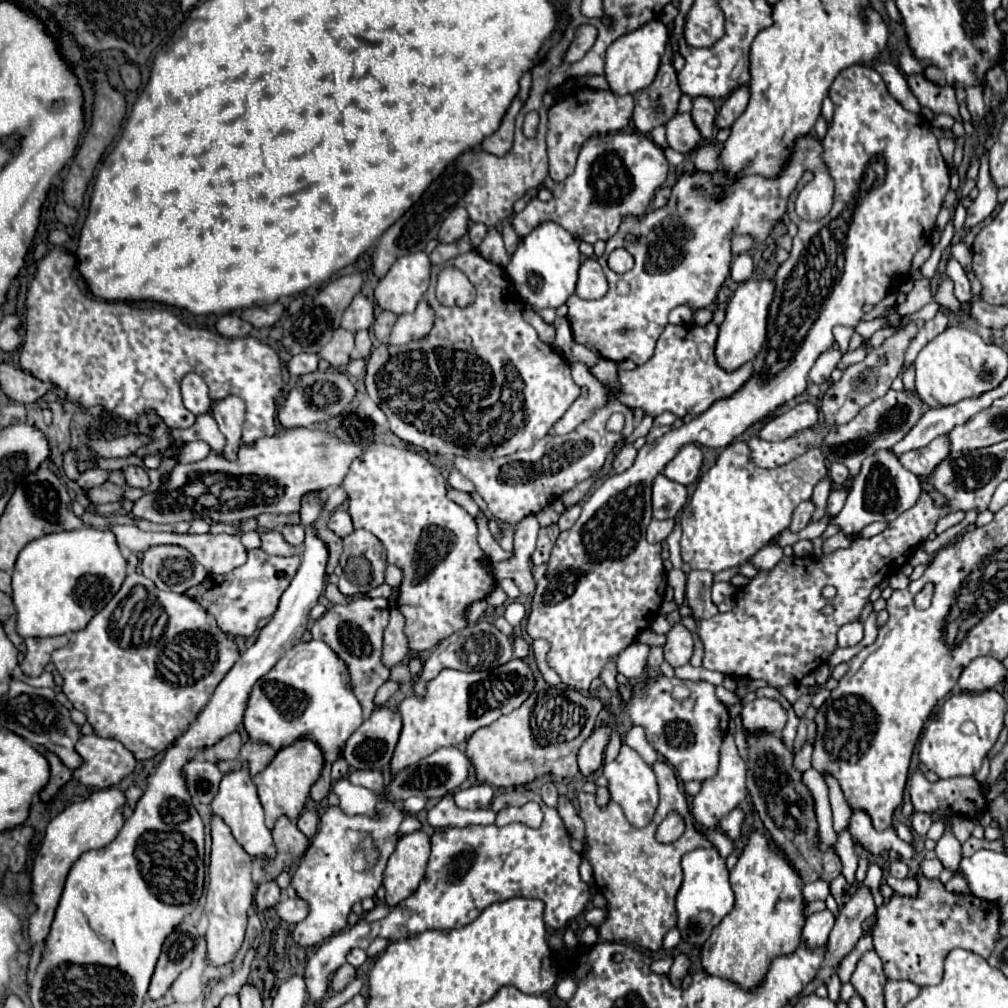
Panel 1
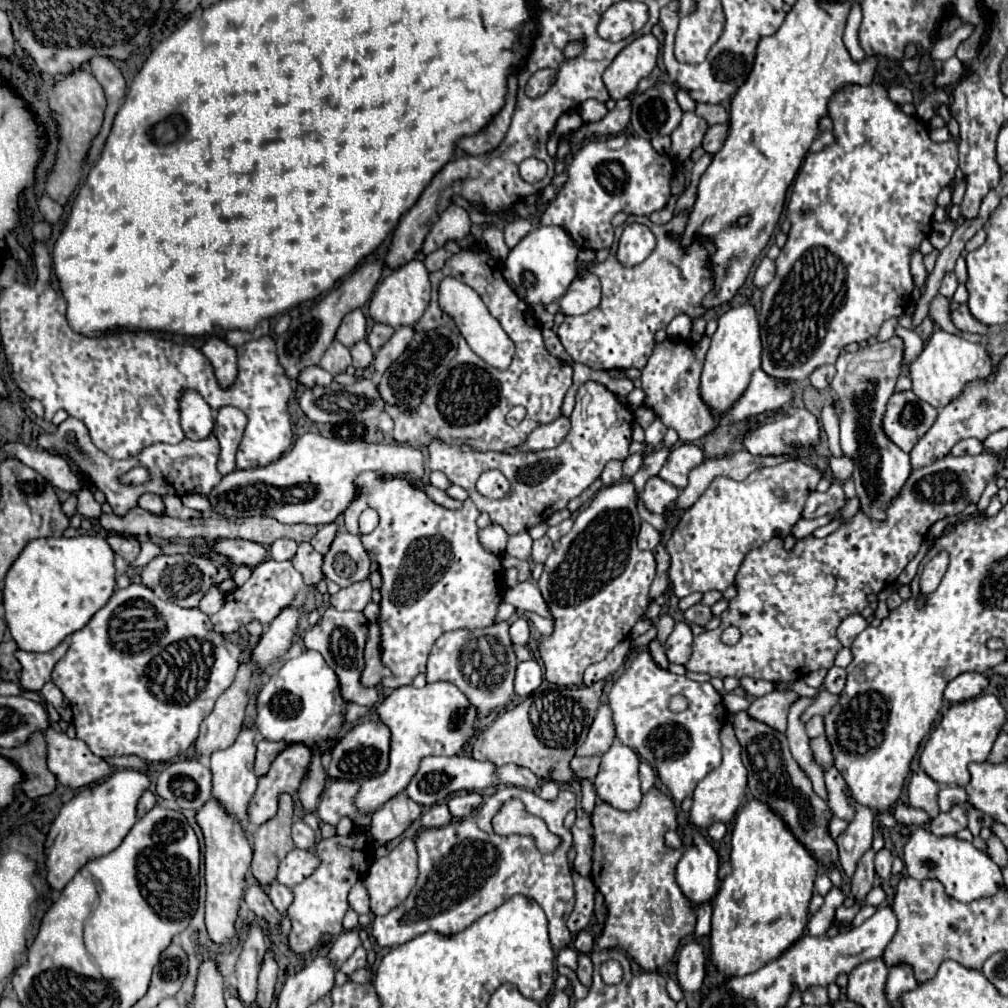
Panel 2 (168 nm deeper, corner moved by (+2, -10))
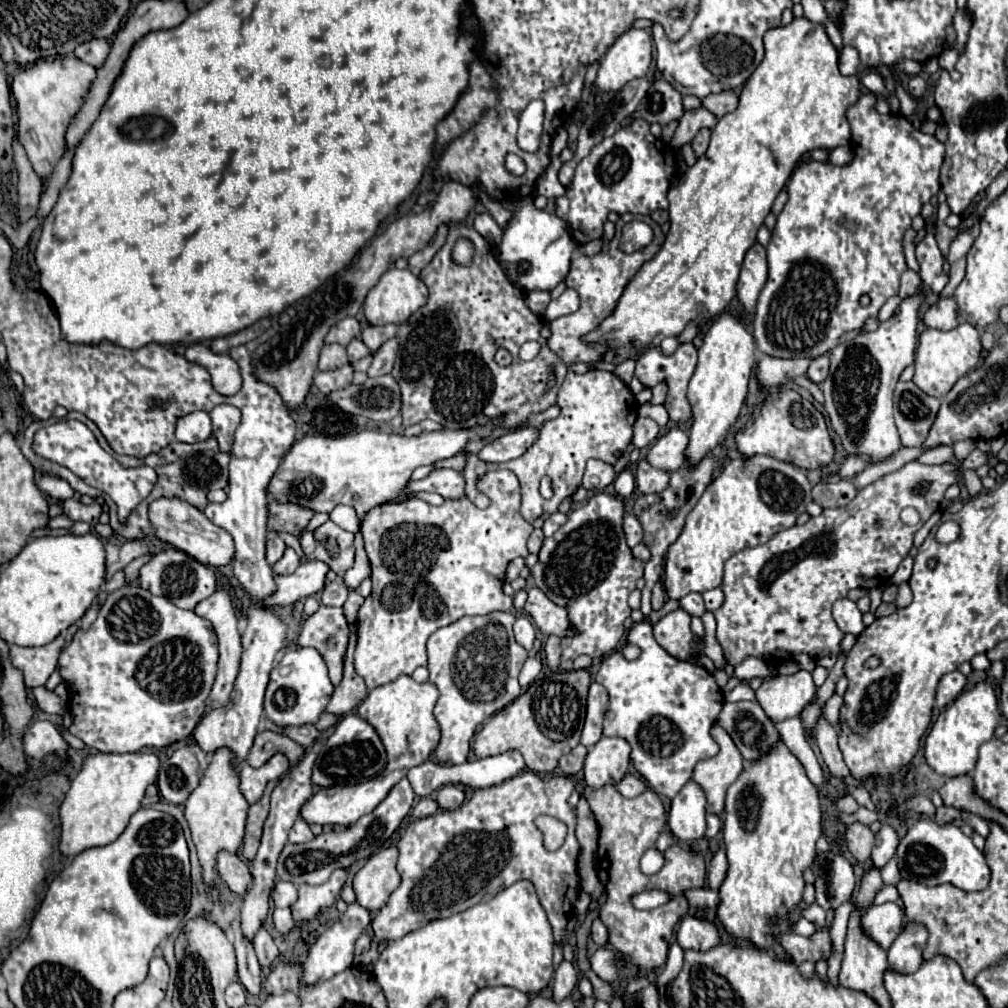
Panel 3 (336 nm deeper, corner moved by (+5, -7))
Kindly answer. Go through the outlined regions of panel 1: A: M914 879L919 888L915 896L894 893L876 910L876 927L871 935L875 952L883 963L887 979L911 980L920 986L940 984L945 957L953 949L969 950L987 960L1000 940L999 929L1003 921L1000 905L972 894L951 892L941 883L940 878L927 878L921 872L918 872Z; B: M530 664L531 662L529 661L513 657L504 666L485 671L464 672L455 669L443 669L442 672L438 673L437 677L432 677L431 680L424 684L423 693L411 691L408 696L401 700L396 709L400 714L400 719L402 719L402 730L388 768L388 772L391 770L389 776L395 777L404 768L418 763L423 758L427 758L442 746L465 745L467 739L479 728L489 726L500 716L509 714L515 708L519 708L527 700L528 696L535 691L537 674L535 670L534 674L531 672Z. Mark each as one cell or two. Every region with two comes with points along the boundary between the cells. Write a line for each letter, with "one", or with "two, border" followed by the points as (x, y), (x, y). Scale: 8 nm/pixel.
A: one
B: one

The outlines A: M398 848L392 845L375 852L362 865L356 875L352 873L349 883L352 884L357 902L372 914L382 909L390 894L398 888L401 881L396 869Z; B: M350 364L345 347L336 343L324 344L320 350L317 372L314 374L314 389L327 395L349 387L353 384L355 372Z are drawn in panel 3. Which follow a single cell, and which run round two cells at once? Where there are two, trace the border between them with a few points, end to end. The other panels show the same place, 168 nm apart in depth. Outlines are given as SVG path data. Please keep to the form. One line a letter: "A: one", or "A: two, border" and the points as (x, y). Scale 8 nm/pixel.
A: one
B: two, border (349, 362), (334, 369), (317, 370)

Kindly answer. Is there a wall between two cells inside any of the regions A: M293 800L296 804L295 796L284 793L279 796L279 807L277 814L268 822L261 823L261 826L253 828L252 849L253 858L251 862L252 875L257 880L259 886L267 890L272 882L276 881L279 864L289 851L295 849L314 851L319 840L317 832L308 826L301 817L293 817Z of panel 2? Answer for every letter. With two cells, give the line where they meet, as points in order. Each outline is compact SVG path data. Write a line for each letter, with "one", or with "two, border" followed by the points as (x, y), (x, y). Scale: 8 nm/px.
A: two, border (295, 818), (290, 830), (290, 836), (295, 846)

